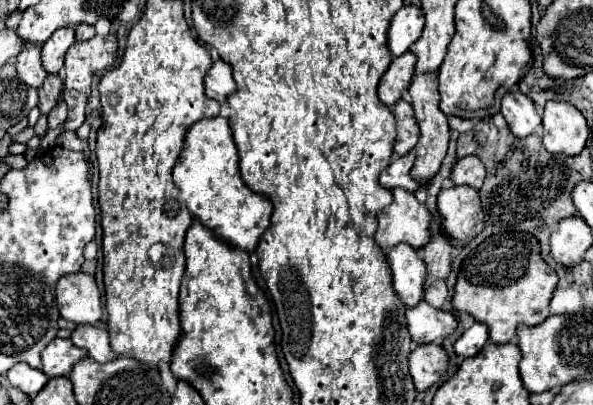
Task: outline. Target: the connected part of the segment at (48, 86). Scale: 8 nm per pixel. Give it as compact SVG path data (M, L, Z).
M52 74L46 78L46 82L38 88L38 94L40 94L40 110L42 114L48 114L54 104L58 102L60 98L60 92L62 92L62 78L58 74Z

